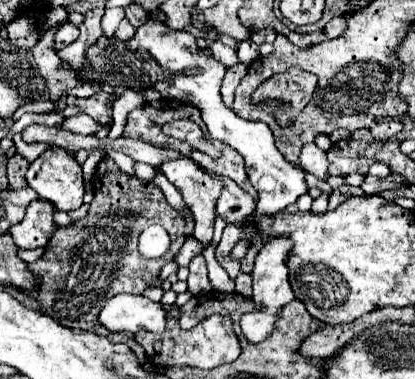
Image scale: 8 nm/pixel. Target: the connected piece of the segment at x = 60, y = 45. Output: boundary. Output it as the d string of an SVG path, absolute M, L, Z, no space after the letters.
M66 22L66 24L62 24L60 28L58 28L58 32L56 32L56 36L54 36L54 48L56 51L63 49L68 46L68 44L72 44L76 38L78 38L78 34L80 34L80 30L76 28L76 26L72 26L70 22Z

